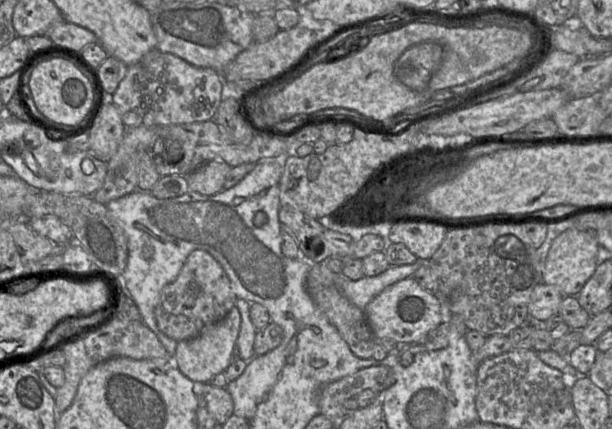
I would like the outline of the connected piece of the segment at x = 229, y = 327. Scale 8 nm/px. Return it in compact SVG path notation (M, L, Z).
M235 305L222 320L204 328L197 337L178 342L173 363L182 374L195 384L209 383L215 375L224 373L236 357L240 324L241 315Z

